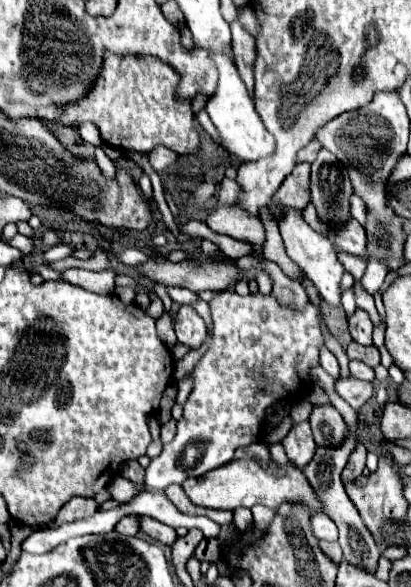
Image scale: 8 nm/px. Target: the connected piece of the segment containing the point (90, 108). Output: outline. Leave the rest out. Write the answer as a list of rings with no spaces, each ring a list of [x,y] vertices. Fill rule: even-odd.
[[[105,51],[101,71],[91,89],[87,89],[81,99],[57,107],[59,115],[53,123],[61,127],[93,123],[101,139],[119,151],[151,153],[155,147],[163,145],[179,155],[191,155],[201,149],[201,143],[195,129],[191,99],[181,99],[177,95],[179,81],[179,73],[153,55],[115,55]]]

